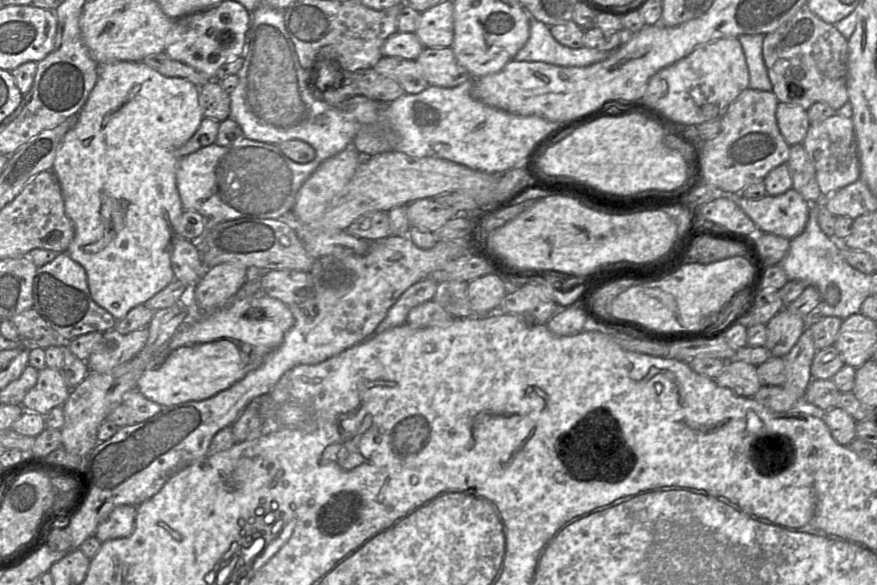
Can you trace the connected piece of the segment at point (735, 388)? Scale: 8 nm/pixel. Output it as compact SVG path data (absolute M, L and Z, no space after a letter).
M727 361L715 381L739 396L751 398L763 386L757 366L742 361Z

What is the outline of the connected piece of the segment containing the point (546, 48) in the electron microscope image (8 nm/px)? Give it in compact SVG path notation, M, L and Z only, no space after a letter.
M530 19L530 34L514 60L544 62L563 67L584 67L609 58L614 50L598 51L582 47L572 49L559 44L551 35L549 26Z

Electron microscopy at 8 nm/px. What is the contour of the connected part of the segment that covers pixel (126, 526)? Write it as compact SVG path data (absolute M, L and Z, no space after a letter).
M132 505L116 507L108 518L97 527L96 538L103 543L108 540L130 536L135 527L136 507Z

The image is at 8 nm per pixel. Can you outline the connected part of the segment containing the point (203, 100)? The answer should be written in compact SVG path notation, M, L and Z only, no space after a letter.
M211 80L199 88L199 103L204 117L218 122L222 122L230 117L230 94L224 91L217 80Z

